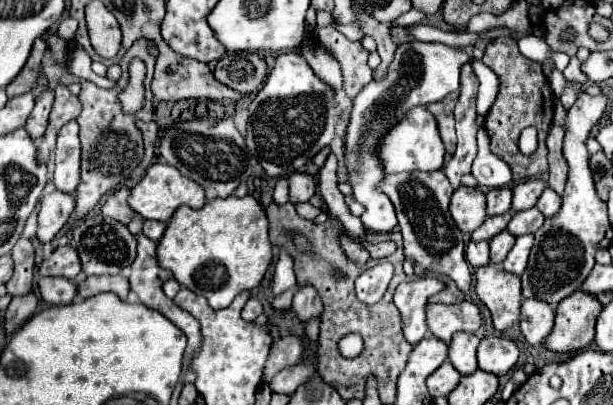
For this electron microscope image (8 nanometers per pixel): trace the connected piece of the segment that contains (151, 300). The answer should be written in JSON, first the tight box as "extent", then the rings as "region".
{"extent":[130,235,200,371],"region":[[[136,235],[136,241],[138,241],[138,255],[136,255],[136,259],[134,259],[134,263],[132,263],[132,275],[130,275],[130,289],[140,297],[140,301],[146,305],[146,307],[150,307],[150,309],[154,309],[154,311],[158,311],[158,313],[162,313],[164,317],[168,317],[178,329],[182,329],[184,331],[184,335],[188,337],[188,347],[186,347],[186,361],[184,361],[184,371],[188,371],[188,361],[190,361],[190,355],[194,353],[194,351],[198,351],[200,349],[200,325],[198,325],[198,321],[190,315],[190,313],[184,313],[182,309],[178,309],[176,305],[174,305],[174,301],[172,299],[168,299],[166,295],[164,295],[164,291],[162,291],[162,283],[164,281],[168,281],[168,279],[172,279],[172,273],[170,271],[166,271],[166,269],[162,269],[160,265],[158,265],[158,261],[156,261],[156,241],[152,241],[152,239],[148,239],[148,237],[144,237],[144,235]]]}

